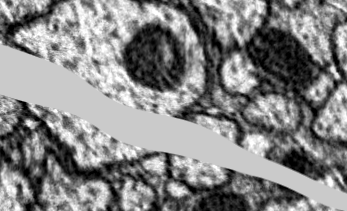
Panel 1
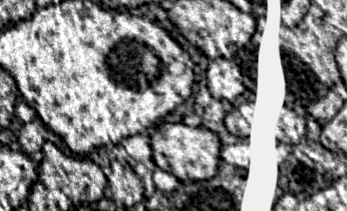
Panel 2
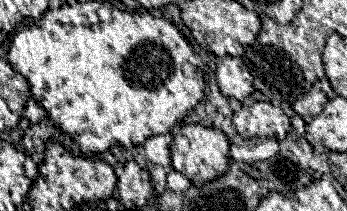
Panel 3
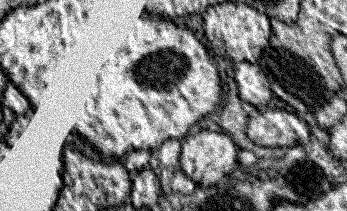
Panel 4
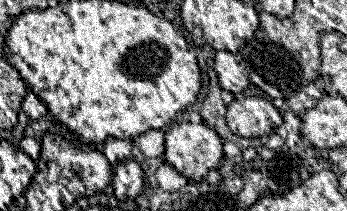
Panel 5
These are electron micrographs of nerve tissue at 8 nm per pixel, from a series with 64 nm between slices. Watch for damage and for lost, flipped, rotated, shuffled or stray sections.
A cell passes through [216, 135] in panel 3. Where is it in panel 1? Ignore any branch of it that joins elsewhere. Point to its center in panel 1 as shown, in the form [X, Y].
[203, 167]

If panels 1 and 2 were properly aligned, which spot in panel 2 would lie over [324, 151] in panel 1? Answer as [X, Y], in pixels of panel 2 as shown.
[334, 162]

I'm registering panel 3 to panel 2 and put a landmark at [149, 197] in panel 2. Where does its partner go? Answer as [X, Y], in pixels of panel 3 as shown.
[162, 199]

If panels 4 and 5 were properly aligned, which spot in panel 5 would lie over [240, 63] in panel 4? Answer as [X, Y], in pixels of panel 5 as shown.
[220, 54]

